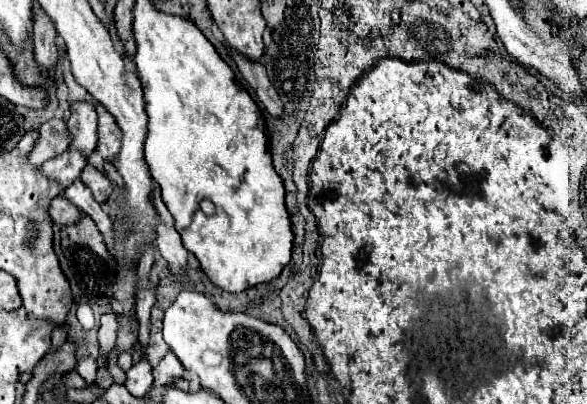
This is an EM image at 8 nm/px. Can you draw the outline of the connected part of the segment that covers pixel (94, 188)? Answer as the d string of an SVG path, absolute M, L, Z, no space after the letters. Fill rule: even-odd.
M87 165L87 167L81 171L81 177L79 177L79 179L91 189L91 193L93 193L93 197L95 197L97 203L105 203L105 199L107 199L109 193L113 191L109 179L107 179L103 173L99 173L93 165Z

